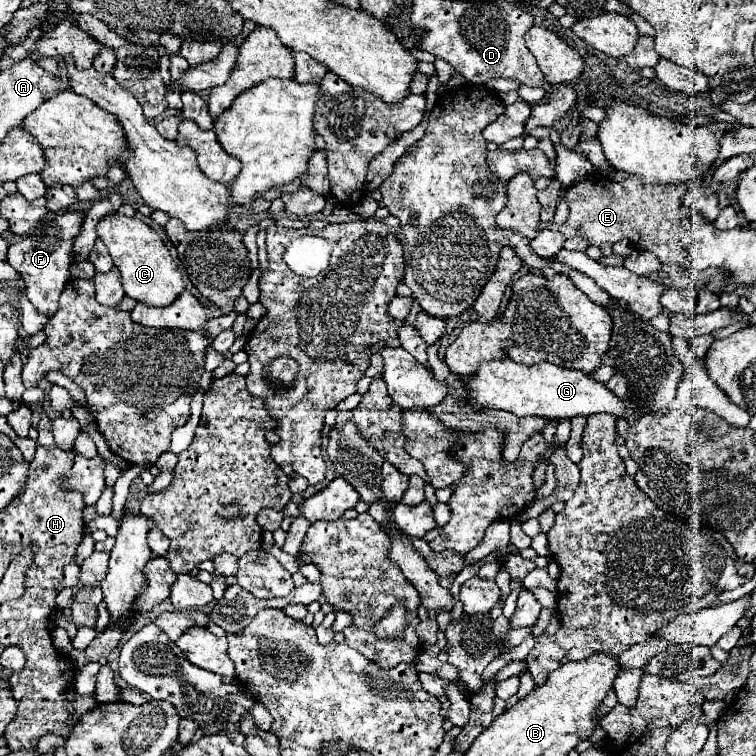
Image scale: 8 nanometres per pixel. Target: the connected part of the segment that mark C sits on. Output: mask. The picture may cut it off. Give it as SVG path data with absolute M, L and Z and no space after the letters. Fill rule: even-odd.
M110 213L108 217L98 221L96 233L106 243L110 257L120 271L122 289L128 297L150 307L166 307L174 301L174 297L178 297L178 293L184 291L182 273L174 263L170 249L160 239L160 235L138 217L130 219L118 213Z

